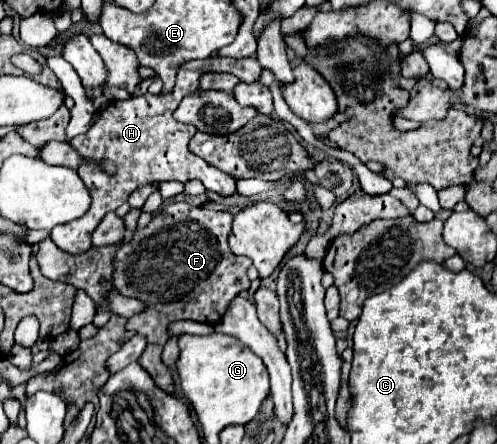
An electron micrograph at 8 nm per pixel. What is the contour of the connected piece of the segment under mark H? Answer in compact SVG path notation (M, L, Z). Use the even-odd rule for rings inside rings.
M182 69L172 93L166 95L144 93L140 97L130 97L126 101L114 101L98 113L96 123L90 127L86 135L78 135L72 139L72 147L78 153L82 153L82 157L92 159L92 163L86 163L78 169L80 179L84 181L84 185L88 185L88 191L92 195L92 205L86 217L80 217L70 225L60 225L50 233L50 239L58 249L62 249L68 255L86 253L92 247L92 233L100 225L104 215L108 211L116 211L122 203L128 201L130 193L148 183L156 181L186 183L190 179L198 179L204 183L208 191L214 191L222 197L230 197L236 193L232 177L226 177L226 173L222 173L220 169L212 169L212 165L190 153L188 141L196 133L194 125L178 123L172 117L180 101L188 95L194 95L200 89L198 81L204 73L206 69ZM100 159L114 161L118 165L118 173L114 177L106 177L102 169L98 169Z

